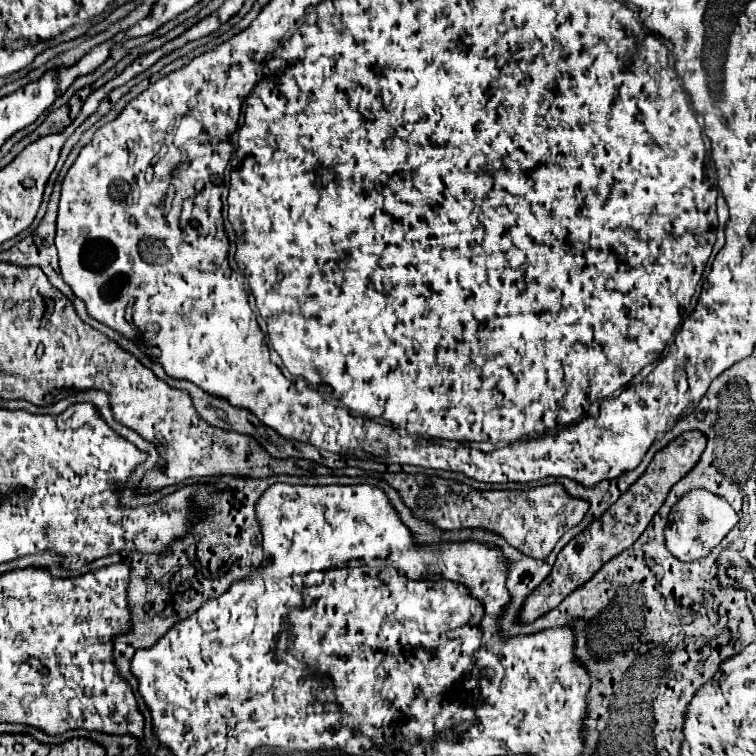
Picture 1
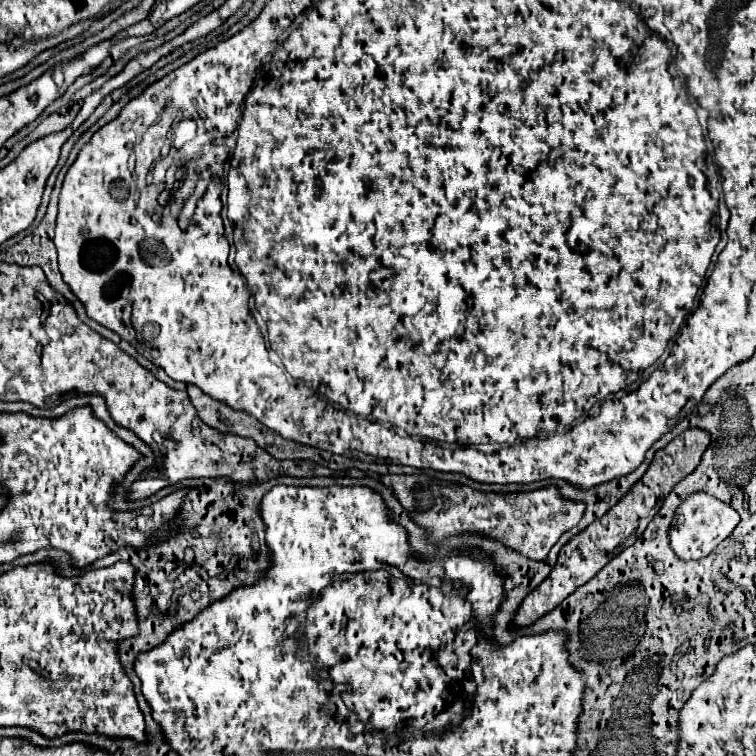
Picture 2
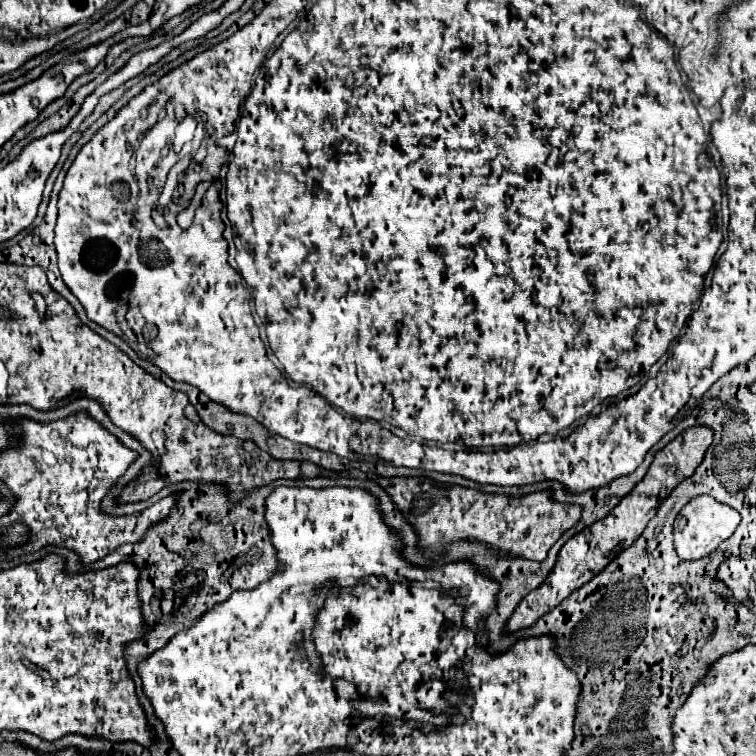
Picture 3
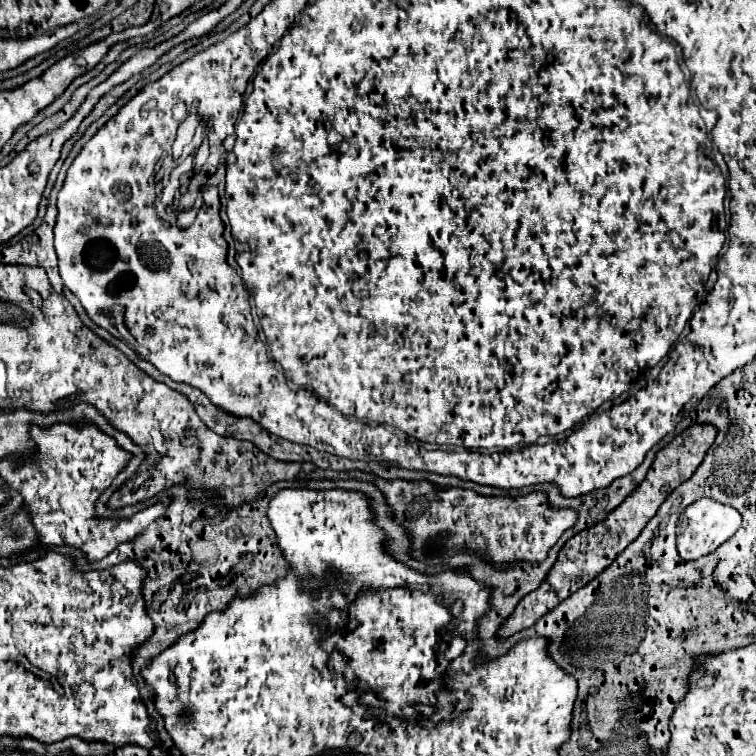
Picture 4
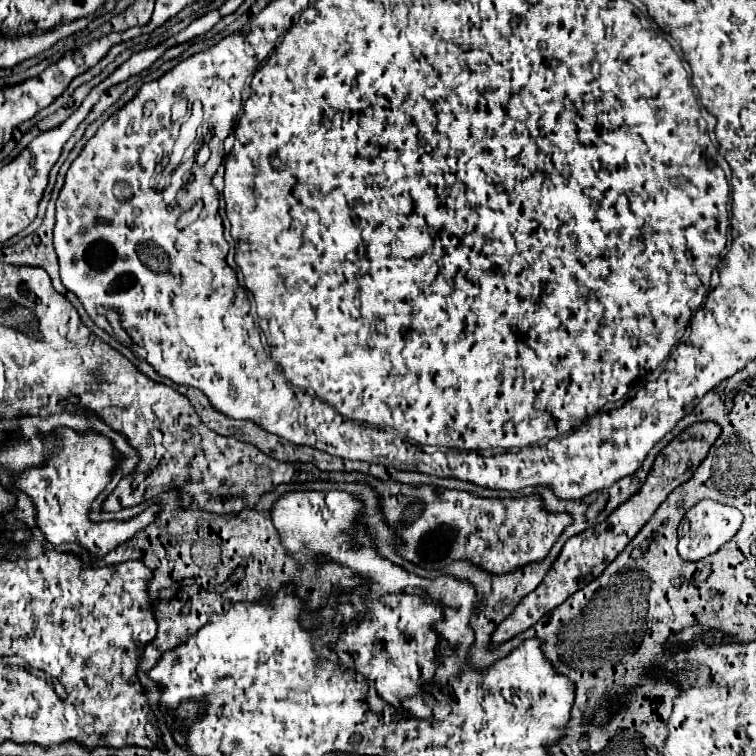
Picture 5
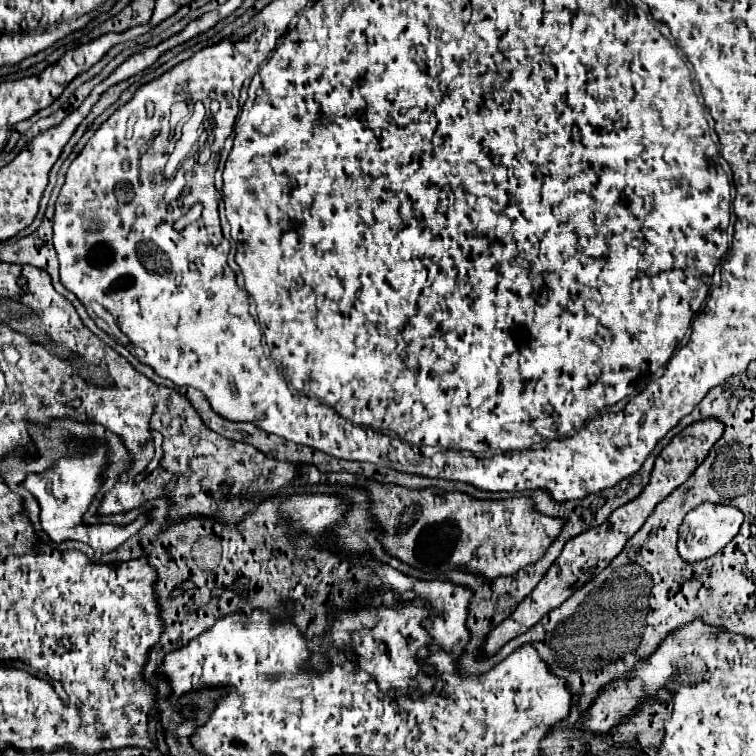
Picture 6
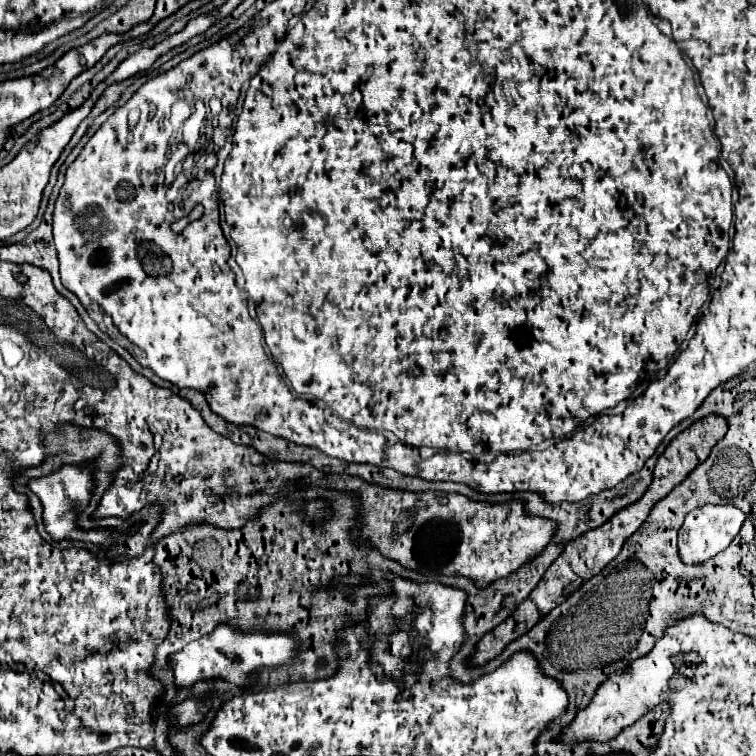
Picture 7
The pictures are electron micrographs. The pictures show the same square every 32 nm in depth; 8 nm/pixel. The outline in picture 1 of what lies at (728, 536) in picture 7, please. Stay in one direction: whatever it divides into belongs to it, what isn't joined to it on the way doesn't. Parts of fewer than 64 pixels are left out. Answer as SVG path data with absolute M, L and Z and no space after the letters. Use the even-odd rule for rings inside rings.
M692 490L688 492L670 512L670 524L666 528L666 546L668 550L682 562L692 562L708 556L726 534L738 524L738 514L734 508L720 496L708 490Z

